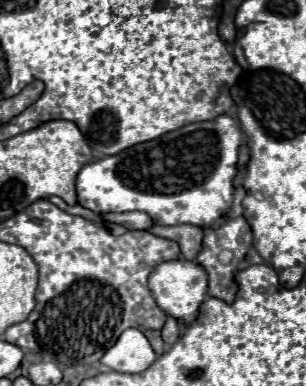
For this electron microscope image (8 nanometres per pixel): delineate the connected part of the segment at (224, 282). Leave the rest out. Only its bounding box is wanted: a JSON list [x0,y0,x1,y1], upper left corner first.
[198,216,252,304]

